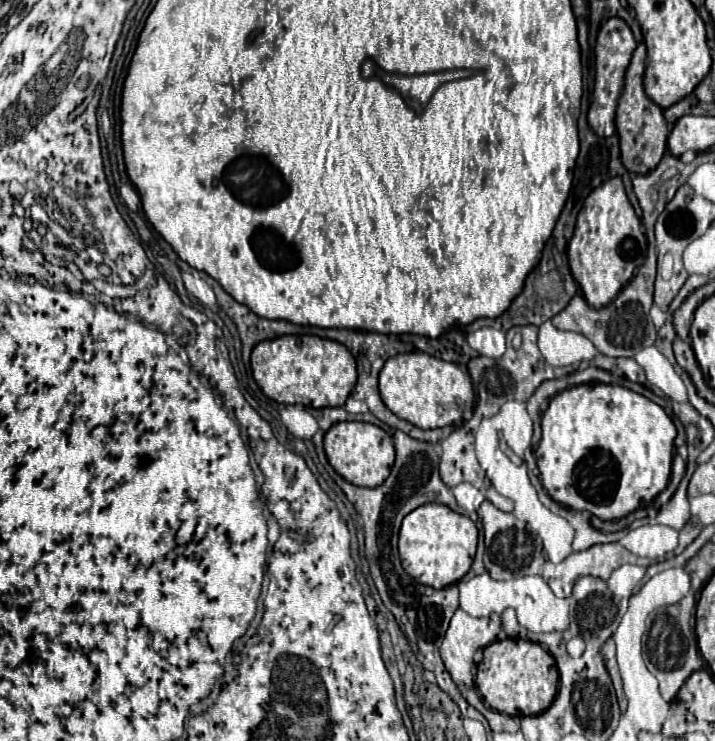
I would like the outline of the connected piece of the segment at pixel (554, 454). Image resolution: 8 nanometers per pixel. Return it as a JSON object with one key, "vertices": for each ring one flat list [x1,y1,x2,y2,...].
{"vertices":[[592,382,574,386,556,394,542,414,542,440,534,452,540,482,552,500,572,510,588,510,600,520,620,520,630,512,648,506,666,488,672,472,674,438,674,422,652,400,616,384]]}

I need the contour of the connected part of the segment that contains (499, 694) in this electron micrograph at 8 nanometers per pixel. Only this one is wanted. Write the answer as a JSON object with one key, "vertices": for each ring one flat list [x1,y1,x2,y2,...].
{"vertices":[[506,638,484,648,484,658,476,672,476,688,492,710,524,718,542,714,552,704,558,690,558,678,554,658,540,644,522,638]]}

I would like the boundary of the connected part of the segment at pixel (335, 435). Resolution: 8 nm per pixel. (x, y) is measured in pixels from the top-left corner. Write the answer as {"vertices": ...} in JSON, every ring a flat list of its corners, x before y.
{"vertices":[[338,422,324,436,324,450,330,466,350,484,378,488,394,466,394,444,392,438,378,426,366,422]]}

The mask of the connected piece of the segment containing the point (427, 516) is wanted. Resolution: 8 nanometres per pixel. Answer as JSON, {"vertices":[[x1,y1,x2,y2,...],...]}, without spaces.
{"vertices":[[424,504,412,510,400,528,398,552,404,570,424,586,446,588,456,584,472,566,476,554,478,528,468,518,442,504]]}

